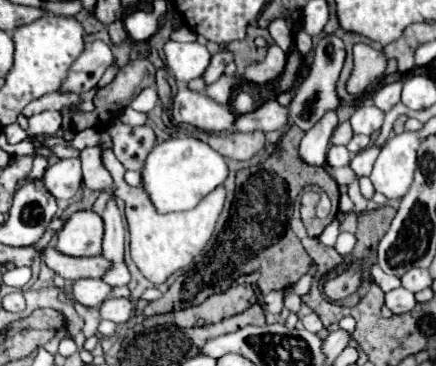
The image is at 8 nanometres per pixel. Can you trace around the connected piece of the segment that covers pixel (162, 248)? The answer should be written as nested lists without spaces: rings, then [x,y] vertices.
[[[112,149],[102,151],[102,165],[110,171],[114,185],[116,185],[116,197],[124,199],[126,203],[126,221],[128,221],[128,231],[130,231],[130,255],[136,267],[142,271],[142,275],[152,281],[154,285],[164,283],[172,273],[178,269],[184,269],[192,263],[196,255],[206,247],[210,241],[216,221],[222,213],[224,199],[226,199],[226,189],[216,187],[208,197],[204,197],[194,209],[190,211],[180,211],[180,213],[166,213],[160,215],[156,213],[154,205],[148,201],[148,195],[144,193],[142,187],[130,187],[124,181],[124,167],[122,163],[114,157]]]

